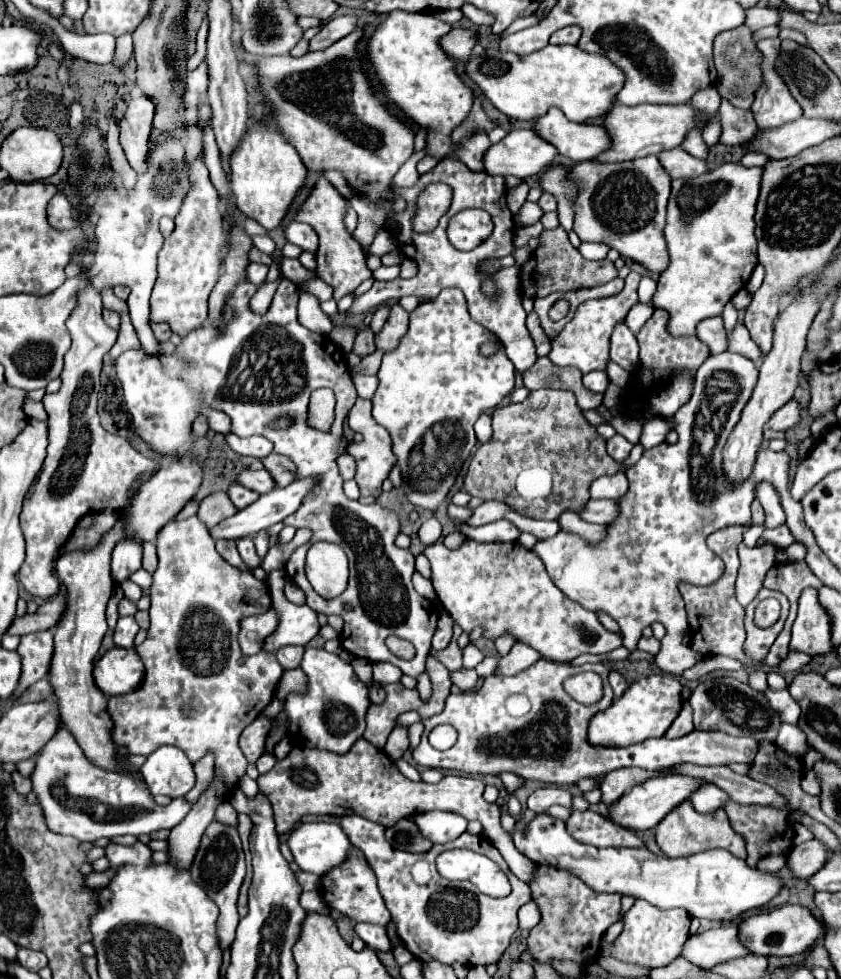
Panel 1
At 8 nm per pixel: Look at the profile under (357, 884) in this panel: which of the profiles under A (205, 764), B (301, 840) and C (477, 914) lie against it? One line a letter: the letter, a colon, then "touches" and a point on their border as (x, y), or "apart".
A: apart
B: touches (340, 864)
C: touches (376, 880)

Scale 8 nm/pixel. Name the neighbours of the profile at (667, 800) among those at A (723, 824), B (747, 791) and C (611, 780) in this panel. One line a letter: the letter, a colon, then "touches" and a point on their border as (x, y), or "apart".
A: touches (669, 811)
B: touches (693, 776)
C: touches (633, 787)

